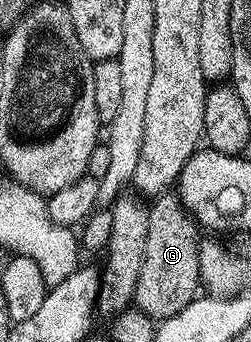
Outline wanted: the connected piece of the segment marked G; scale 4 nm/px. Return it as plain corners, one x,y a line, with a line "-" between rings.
165,194
155,197
151,201
148,213
146,250
144,251
144,261
138,274
138,286
134,297
135,307
141,308
152,320
159,322
166,318
174,318
174,314
178,314
180,310
186,310
186,306
190,306
190,302
197,299
198,293
202,288
200,282
201,239
202,232
198,227
197,220
184,207
179,195

